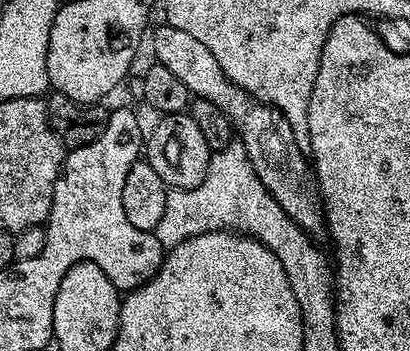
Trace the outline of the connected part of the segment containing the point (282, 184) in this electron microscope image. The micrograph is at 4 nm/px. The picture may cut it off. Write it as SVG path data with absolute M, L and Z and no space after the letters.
M167 22L162 23L162 28L155 28L151 32L152 59L167 66L171 74L176 74L196 99L215 102L215 106L219 106L219 110L229 116L239 143L249 155L255 174L275 198L275 202L279 202L281 209L305 232L316 234L320 228L322 231L326 223L321 201L315 191L311 164L307 153L299 150L295 134L285 115L277 108L270 108L268 104L253 99L242 88L235 86L235 82L231 82L227 74L223 74L219 62L215 62L215 54L211 54L211 50L207 50L207 46L203 46L203 42L199 42L192 34L187 34L187 30L175 30L175 26Z

